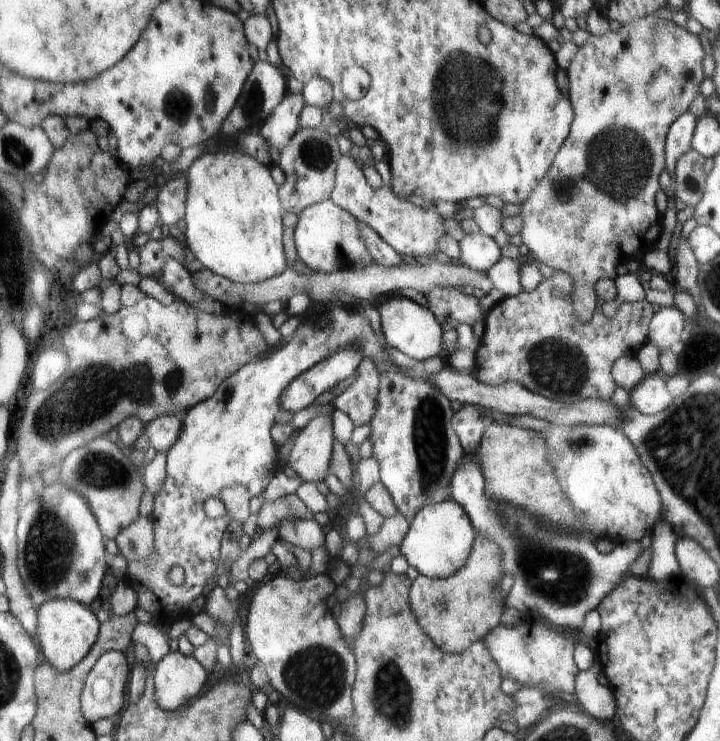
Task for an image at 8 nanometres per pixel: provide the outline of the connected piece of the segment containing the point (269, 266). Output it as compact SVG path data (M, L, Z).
M244 151L203 154L189 171L187 242L206 268L237 283L259 283L285 272L282 207L265 163Z

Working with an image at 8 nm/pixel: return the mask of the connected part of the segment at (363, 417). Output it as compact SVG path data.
M364 356L353 382L332 401L335 409L346 412L354 426L370 425L377 410L380 382L380 370L371 358Z

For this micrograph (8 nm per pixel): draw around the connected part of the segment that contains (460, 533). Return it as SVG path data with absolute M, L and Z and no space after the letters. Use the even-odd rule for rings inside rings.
M452 498L438 504L426 504L409 523L409 527L399 546L401 554L419 574L433 579L445 579L458 573L468 562L469 554L473 553L478 535L465 509Z

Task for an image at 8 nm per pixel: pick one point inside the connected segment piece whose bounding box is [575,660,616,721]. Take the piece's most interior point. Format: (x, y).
(595, 698)

